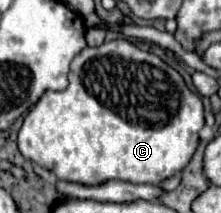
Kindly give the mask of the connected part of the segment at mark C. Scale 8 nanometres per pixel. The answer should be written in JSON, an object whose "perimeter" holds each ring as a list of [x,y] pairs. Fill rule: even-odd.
{"perimeter":[[[110,40],[98,48],[86,46],[72,60],[68,82],[66,90],[46,92],[24,118],[18,132],[18,148],[24,158],[48,168],[58,178],[68,178],[68,182],[120,178],[136,184],[160,184],[190,162],[198,146],[198,132],[204,126],[202,100],[156,54],[144,52],[126,40]]]}

